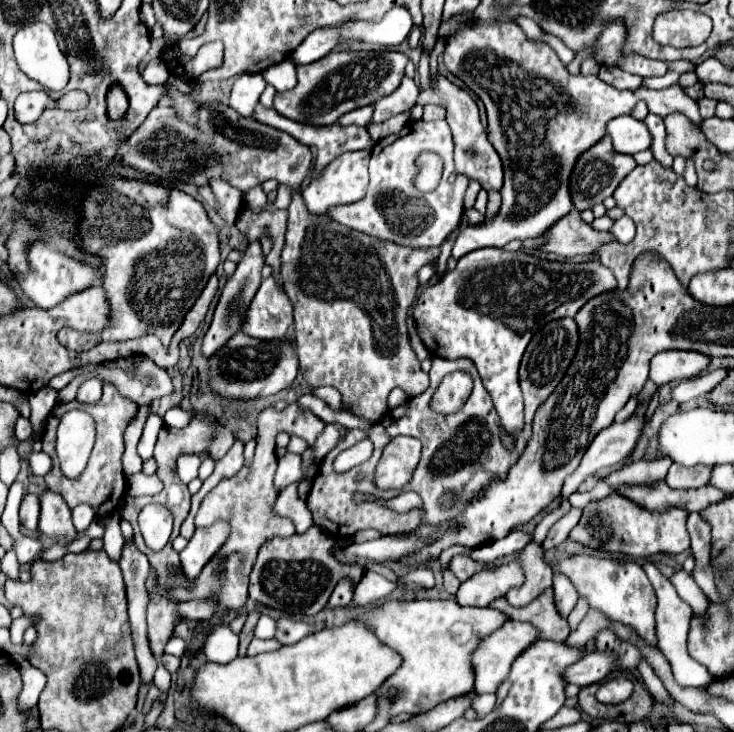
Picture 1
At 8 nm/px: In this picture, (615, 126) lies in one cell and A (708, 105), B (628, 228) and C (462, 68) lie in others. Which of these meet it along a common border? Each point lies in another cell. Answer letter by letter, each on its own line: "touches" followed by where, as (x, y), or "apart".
A: apart
B: apart
C: touches (612, 119)

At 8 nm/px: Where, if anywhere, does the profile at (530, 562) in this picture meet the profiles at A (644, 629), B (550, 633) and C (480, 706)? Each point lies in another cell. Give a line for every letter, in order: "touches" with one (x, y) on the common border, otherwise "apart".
A: touches (550, 568)
B: touches (528, 603)
C: apart

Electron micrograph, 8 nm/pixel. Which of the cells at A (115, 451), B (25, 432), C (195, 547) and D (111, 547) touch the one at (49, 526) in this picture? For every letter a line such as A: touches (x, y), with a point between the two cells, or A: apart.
A: touches (61, 497)
B: apart
C: apart
D: apart

